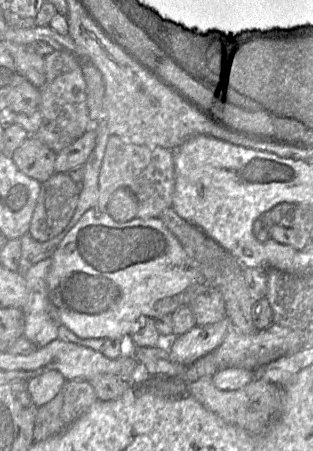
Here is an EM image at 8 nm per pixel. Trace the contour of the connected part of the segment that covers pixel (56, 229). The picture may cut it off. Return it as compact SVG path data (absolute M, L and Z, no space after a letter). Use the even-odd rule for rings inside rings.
M54 173L41 183L28 233L38 242L57 236L77 207L80 191L68 173Z

